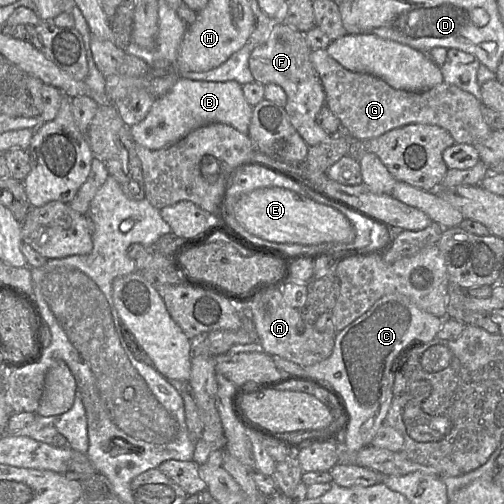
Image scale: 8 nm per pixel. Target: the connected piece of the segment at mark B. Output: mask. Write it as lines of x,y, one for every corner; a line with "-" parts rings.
181,78
162,97
155,99
143,121
130,127
136,145
149,150
168,147
190,132
214,123
229,125
248,134
253,107
246,101
242,85
235,81
210,82

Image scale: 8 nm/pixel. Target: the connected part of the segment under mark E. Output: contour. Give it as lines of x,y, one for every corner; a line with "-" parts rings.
278,187
260,188
243,195
233,206
233,217
247,232
275,243
349,243
355,237
349,219
337,208

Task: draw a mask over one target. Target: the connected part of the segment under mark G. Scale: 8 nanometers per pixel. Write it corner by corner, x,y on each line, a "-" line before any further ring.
314,49
310,59
320,78
326,94
326,105
339,118
342,130
352,140
370,140
382,134
409,124
431,124
447,130
455,143
475,145
484,140
491,132
491,128
483,119
481,108
482,102
471,93
458,86
442,82
441,84
425,91
411,92
391,87
383,79
361,72
352,72
344,68
333,59
326,49

